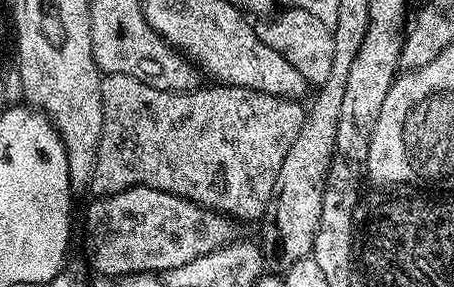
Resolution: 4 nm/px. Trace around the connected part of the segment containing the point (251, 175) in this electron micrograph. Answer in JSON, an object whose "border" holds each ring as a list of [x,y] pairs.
{"border":[[[111,73],[102,79],[102,106],[104,107],[104,127],[100,135],[100,147],[96,159],[96,171],[90,180],[89,192],[91,194],[106,197],[109,193],[119,193],[125,189],[131,189],[134,185],[147,185],[153,189],[159,189],[165,193],[171,193],[177,197],[183,197],[203,205],[205,209],[214,209],[218,213],[225,213],[235,222],[257,222],[263,216],[270,202],[270,196],[276,183],[276,175],[280,175],[280,167],[284,167],[284,155],[288,155],[288,147],[296,143],[296,135],[300,135],[302,125],[306,122],[307,110],[298,101],[289,101],[287,97],[277,97],[261,93],[255,89],[245,89],[235,85],[221,83],[211,84],[211,89],[199,87],[185,93],[174,93],[170,89],[157,89],[148,87],[128,75]]]}

